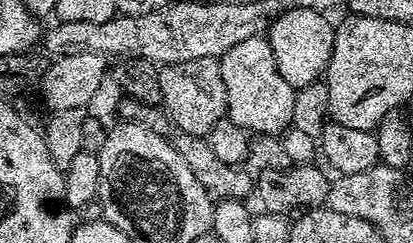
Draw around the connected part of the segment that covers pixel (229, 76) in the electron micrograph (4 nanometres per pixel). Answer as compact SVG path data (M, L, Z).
M267 36L234 43L234 47L230 47L230 51L219 58L219 63L222 67L222 83L226 83L228 96L227 120L238 123L238 127L248 130L252 135L280 135L291 126L296 90L286 83L286 79L282 79Z

